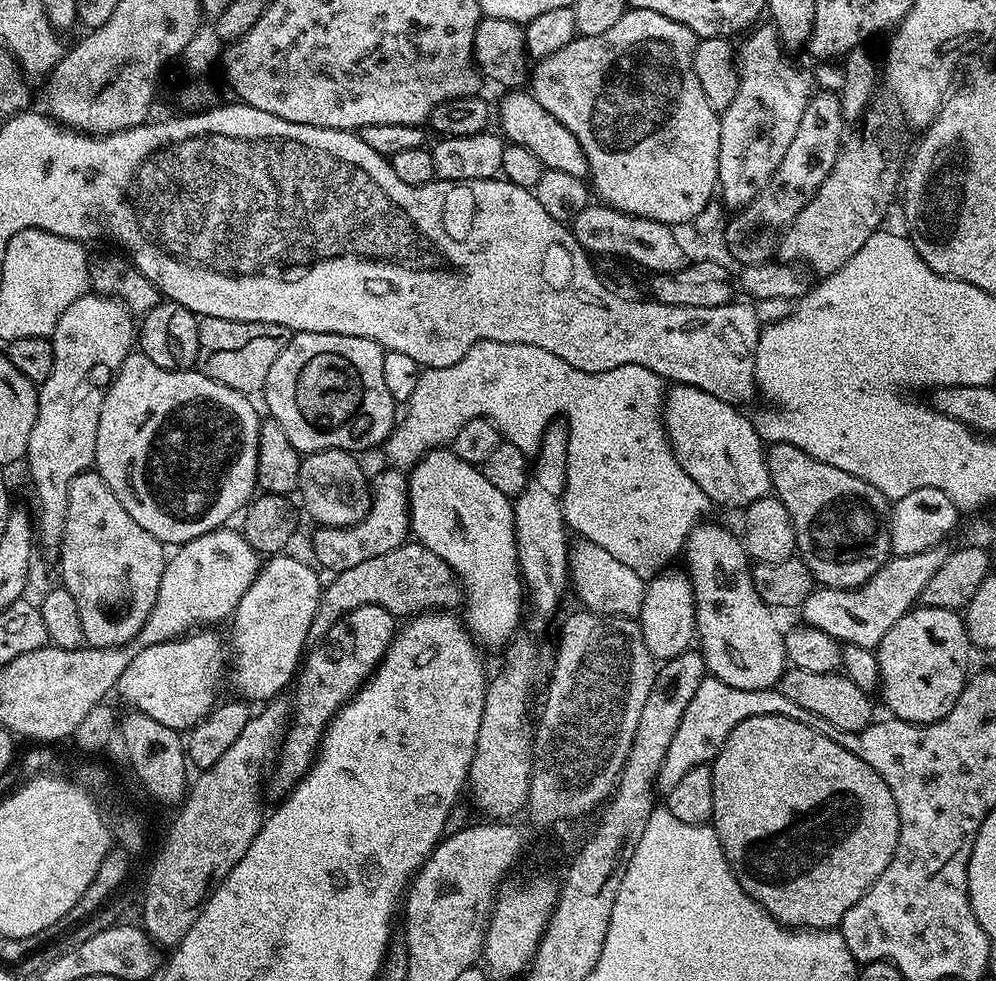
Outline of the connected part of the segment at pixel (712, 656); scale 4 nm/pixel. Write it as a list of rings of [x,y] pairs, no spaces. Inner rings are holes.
[[[701,522],[692,529],[688,541],[684,544],[682,560],[685,560],[686,571],[692,580],[692,589],[696,598],[696,634],[698,648],[703,653],[707,671],[726,686],[734,686],[738,690],[758,690],[759,688],[776,688],[780,677],[786,671],[784,655],[785,633],[776,625],[777,613],[769,608],[762,598],[758,598],[758,590],[754,586],[752,564],[744,550],[741,537],[727,532],[720,524]]]

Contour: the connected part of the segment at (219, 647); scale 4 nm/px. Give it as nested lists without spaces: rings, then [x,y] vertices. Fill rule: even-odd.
[[[196,630],[189,635],[183,635],[175,640],[164,641],[158,645],[151,645],[138,654],[134,662],[126,667],[117,682],[115,691],[120,692],[120,696],[126,703],[137,712],[144,712],[154,722],[162,722],[162,726],[170,726],[175,732],[183,733],[191,730],[195,724],[205,720],[217,707],[216,700],[216,679],[220,676],[220,659],[226,656],[226,644],[220,641],[216,630]]]

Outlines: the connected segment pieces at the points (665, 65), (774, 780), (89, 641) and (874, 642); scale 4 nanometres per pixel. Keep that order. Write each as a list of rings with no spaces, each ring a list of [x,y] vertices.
[[[633,8],[610,30],[593,36],[577,35],[558,54],[550,54],[531,69],[532,96],[578,138],[578,146],[586,154],[591,191],[619,212],[673,226],[687,225],[717,195],[720,116],[706,102],[702,82],[694,74],[697,43],[698,37],[682,22],[654,14],[654,10]]]
[[[774,714],[746,718],[746,722],[738,722],[734,730],[730,730],[730,738],[720,748],[715,760],[710,765],[714,778],[714,810],[711,827],[715,828],[722,842],[722,850],[730,862],[732,872],[738,878],[742,890],[754,898],[766,911],[785,928],[797,930],[832,930],[842,922],[846,910],[854,906],[878,882],[882,870],[890,866],[894,858],[894,850],[898,846],[900,819],[898,806],[894,802],[894,794],[890,794],[890,786],[882,782],[878,770],[874,766],[866,766],[858,754],[850,754],[846,746],[838,746],[832,736],[818,734],[818,730],[810,730],[802,722],[794,722],[794,718],[782,718]]]
[[[89,470],[78,474],[78,478],[74,478],[74,482],[70,484],[70,503],[66,509],[66,530],[58,549],[58,555],[60,555],[60,576],[64,579],[61,580],[62,586],[66,590],[70,590],[74,602],[78,606],[78,615],[82,617],[82,634],[87,647],[120,647],[135,639],[138,632],[142,630],[143,624],[147,622],[147,618],[150,617],[151,608],[154,606],[155,599],[158,598],[158,586],[162,581],[166,561],[164,552],[166,552],[165,545],[161,544],[158,538],[154,538],[154,534],[142,530],[142,526],[138,526],[138,522],[134,522],[134,518],[130,518],[130,514],[126,514],[126,506],[122,506],[122,502],[118,502],[114,490],[110,490],[110,486],[106,486],[106,482],[100,477],[99,472]]]
[[[943,547],[931,548],[922,554],[910,556],[893,555],[864,584],[856,588],[817,587],[804,600],[802,613],[803,623],[825,631],[841,645],[853,644],[863,648],[876,649],[886,638],[890,626],[917,607],[926,582],[938,574],[944,565],[946,555]]]

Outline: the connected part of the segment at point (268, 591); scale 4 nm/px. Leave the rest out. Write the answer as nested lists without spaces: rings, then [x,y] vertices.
[[[285,554],[273,555],[269,560],[272,561],[260,568],[230,617],[230,652],[236,655],[232,680],[241,692],[237,693],[248,702],[270,701],[293,683],[309,647],[306,634],[310,634],[310,622],[314,622],[314,610],[318,610],[322,591],[321,573],[311,563]]]

